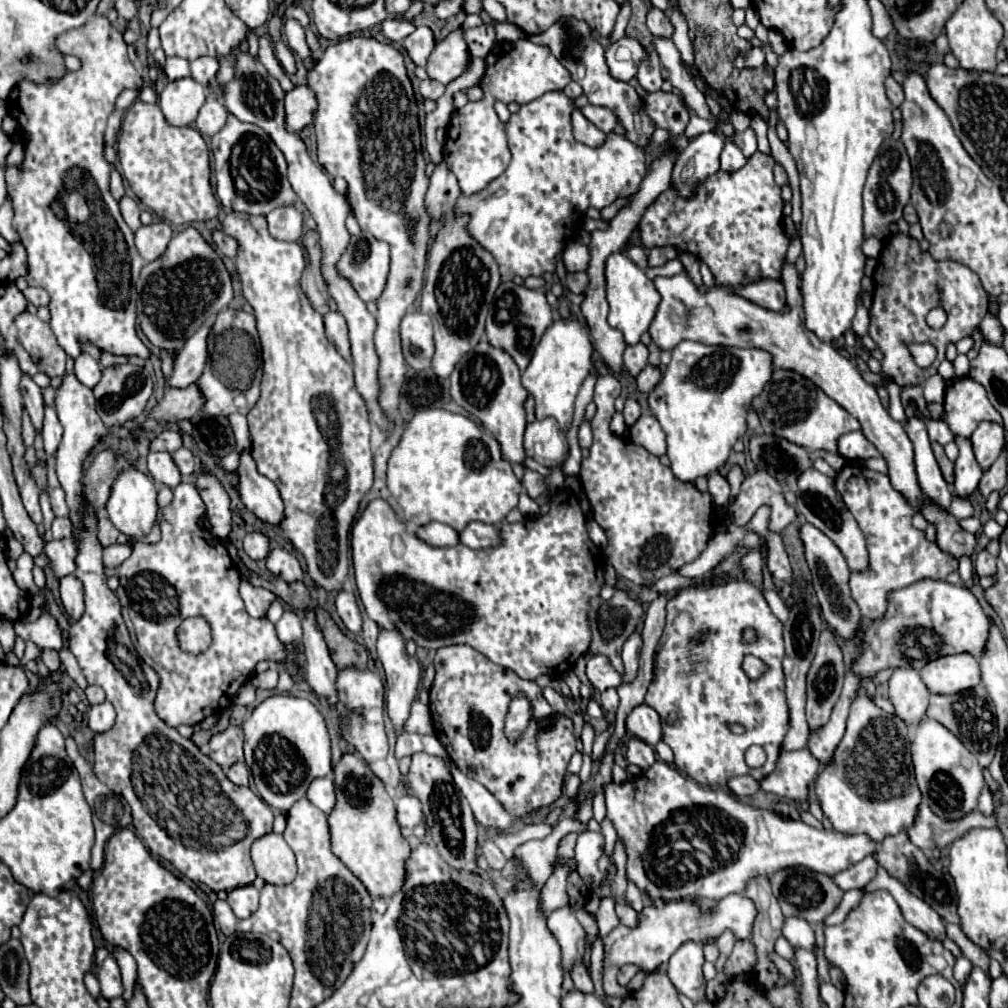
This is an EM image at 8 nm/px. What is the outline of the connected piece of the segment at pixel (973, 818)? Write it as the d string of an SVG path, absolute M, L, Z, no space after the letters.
M926 803L918 807L916 823L908 829L908 837L922 851L944 849L952 845L954 839L962 837L972 827L996 827L996 813L986 817L982 811L974 809L962 821L942 821Z

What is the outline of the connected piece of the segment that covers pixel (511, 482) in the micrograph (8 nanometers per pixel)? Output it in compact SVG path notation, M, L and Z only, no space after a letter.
M422 409L406 425L400 445L392 451L388 461L388 489L398 499L406 521L414 521L416 525L440 521L462 531L470 521L482 521L488 525L502 523L518 505L522 483L512 473L512 465L502 457L498 441L478 423L446 409Z

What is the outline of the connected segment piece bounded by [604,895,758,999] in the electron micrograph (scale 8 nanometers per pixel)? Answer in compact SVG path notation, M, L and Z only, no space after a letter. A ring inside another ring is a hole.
M728 895L720 899L714 905L712 913L702 913L698 905L692 905L690 901L674 901L666 905L654 905L648 899L644 901L644 909L638 913L638 925L626 927L618 925L606 939L604 939L604 991L610 997L628 997L628 989L618 985L616 973L622 965L632 963L640 967L642 971L654 971L662 963L666 963L672 953L686 941L694 943L706 943L718 939L724 931L732 931L736 941L750 939L754 929L754 919L758 911L754 907L754 901L750 901L746 895Z

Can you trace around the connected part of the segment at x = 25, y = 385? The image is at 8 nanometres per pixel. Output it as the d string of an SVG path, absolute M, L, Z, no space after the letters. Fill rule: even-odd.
M22 375L20 381L20 391L24 397L24 407L30 413L30 419L36 427L36 431L42 429L42 419L44 419L44 399L42 399L42 389L34 383L30 375Z

